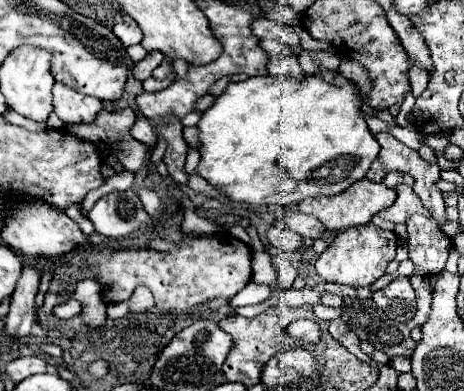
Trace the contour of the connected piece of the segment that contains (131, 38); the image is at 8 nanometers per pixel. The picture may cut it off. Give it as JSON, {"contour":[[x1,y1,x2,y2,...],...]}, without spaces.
{"contour":[[122,22,122,24,116,24,116,26,112,28,112,32,120,38,120,42,122,42,124,46,140,44,140,40,142,40,142,32,140,32,140,28,138,28,136,24,126,24,126,22]]}

